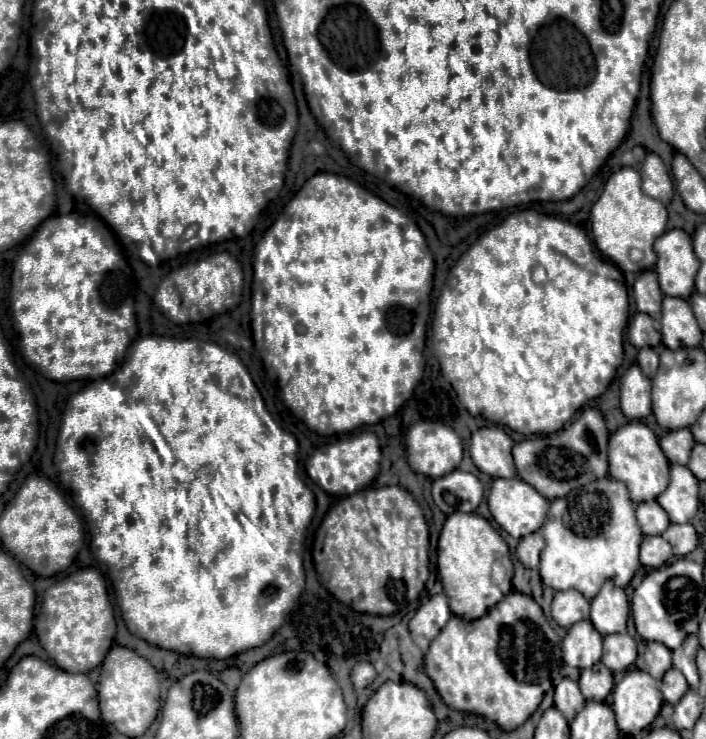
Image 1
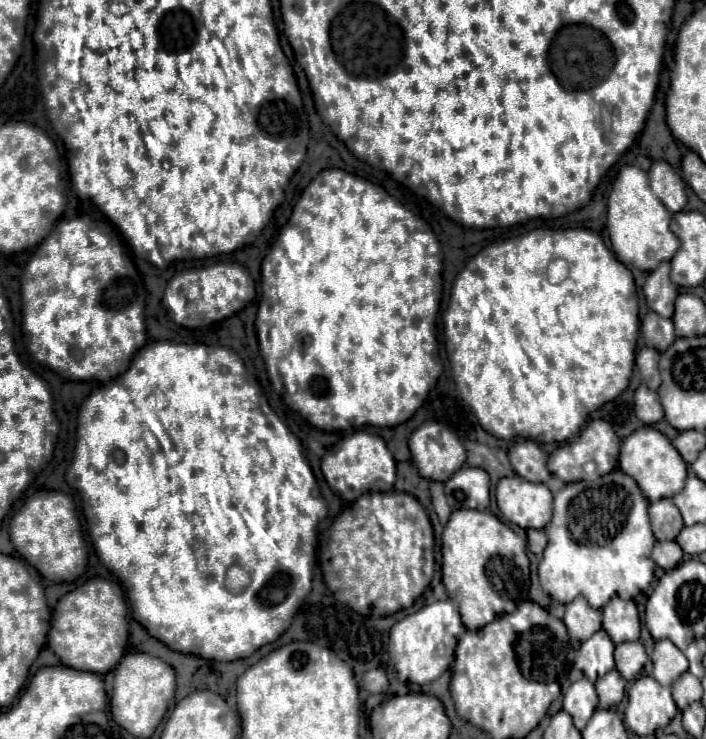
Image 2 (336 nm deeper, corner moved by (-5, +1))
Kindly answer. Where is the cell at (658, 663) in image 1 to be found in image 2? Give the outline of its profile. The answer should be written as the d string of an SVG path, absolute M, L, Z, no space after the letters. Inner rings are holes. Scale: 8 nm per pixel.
M661 639L655 643L651 659L653 659L653 677L663 685L671 685L689 667L687 657L669 639Z

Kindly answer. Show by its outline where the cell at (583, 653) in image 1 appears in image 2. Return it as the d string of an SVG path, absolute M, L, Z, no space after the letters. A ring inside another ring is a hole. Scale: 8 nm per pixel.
M601 629L595 635L591 635L587 641L581 643L577 657L575 657L575 667L585 673L587 679L595 683L595 679L603 677L607 671L615 667L613 663L613 643L609 635Z

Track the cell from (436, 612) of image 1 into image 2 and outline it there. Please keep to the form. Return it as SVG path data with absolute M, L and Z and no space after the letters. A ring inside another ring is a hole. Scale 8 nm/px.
M451 599L425 605L417 613L411 613L403 621L395 623L389 633L389 643L391 643L391 653L393 653L393 661L395 661L399 679L411 681L417 685L435 681L443 671L451 669L455 643L457 643L457 637L463 635L463 631L467 631L467 629L461 623L459 607Z

